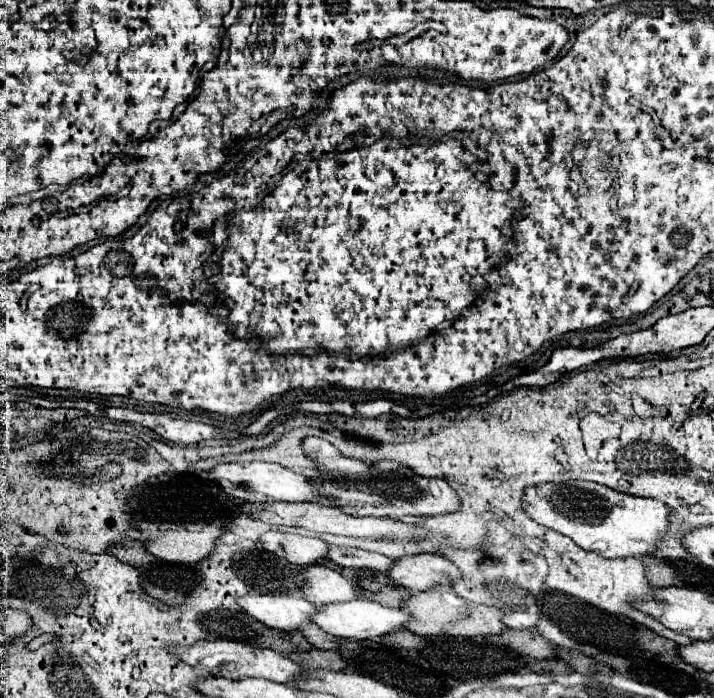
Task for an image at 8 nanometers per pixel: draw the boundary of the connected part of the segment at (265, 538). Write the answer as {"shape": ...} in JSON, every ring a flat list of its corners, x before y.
{"shape":[[281,531,263,533,261,543,267,551,295,565,321,563,325,559,325,549,329,547,321,539,311,539,311,537,303,537,297,533,281,533]]}

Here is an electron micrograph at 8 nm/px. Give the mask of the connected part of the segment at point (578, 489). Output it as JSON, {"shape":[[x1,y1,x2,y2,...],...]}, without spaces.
{"shape":[[563,481,525,487,523,511,537,521,569,539,581,549,601,557,643,557,653,553,655,539,667,533,669,509,661,501,617,493,593,481]]}

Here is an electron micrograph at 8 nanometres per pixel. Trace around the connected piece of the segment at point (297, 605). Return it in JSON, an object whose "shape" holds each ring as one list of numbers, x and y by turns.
{"shape":[[247,593,245,597,237,597,237,605,249,617,281,631,299,629,299,625,307,623,309,617,317,611,317,607,307,599,297,599,289,595]]}

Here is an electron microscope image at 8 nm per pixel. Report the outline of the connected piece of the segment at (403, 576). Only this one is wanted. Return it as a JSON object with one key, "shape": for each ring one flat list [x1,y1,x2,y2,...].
{"shape":[[417,553,397,559,387,577,409,591,421,591,431,585,447,585,449,579,457,577,457,567,441,555]]}

